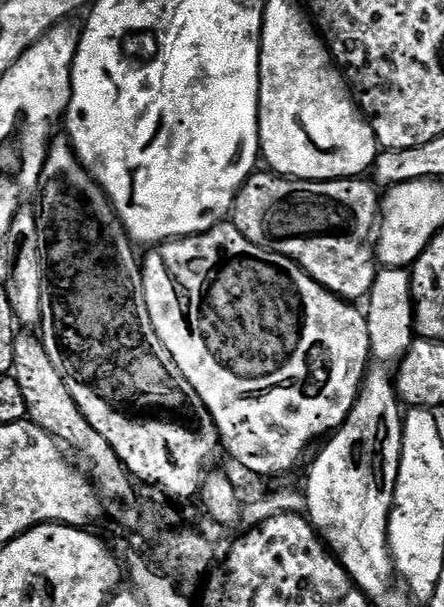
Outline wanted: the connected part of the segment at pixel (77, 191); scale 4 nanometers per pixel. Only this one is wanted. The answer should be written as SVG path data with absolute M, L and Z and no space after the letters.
M56 137L52 141L51 146L47 150L45 156L45 168L41 168L41 176L37 183L39 189L39 202L37 201L37 217L39 219L39 235L41 236L41 244L43 245L43 321L41 323L41 337L45 352L49 352L49 360L53 360L53 368L57 368L57 372L61 372L61 376L65 380L65 388L69 388L69 394L81 394L89 404L77 404L77 408L82 406L99 406L99 402L107 408L103 412L103 416L97 416L101 420L107 420L105 414L111 414L115 418L121 418L123 422L135 424L141 430L147 428L147 434L151 430L151 424L165 424L165 426L175 426L181 428L183 432L187 432L189 436L201 440L201 430L207 424L209 416L209 426L214 426L213 434L219 434L215 427L215 421L211 413L205 408L205 404L201 400L201 396L197 396L197 392L193 388L193 384L189 384L189 380L185 380L185 376L181 376L181 368L177 368L177 364L173 364L173 356L169 356L169 352L165 348L165 344L161 344L161 340L157 336L157 332L153 328L153 320L149 320L149 308L145 304L145 296L143 295L143 271L141 269L140 255L135 255L136 247L131 241L131 237L127 235L127 230L123 227L123 221L116 214L115 209L111 207L111 201L107 198L107 193L99 186L99 183L91 177L90 172L84 168L79 162L79 158L75 155L75 149L71 147L70 141L66 137Z

